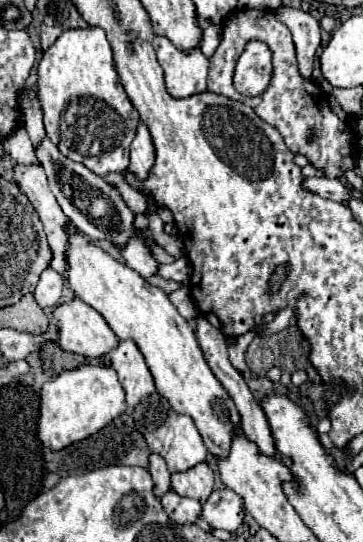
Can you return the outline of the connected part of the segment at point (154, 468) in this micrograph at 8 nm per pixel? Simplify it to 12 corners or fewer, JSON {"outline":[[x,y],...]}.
{"outline":[[157,454],[149,456],[149,474],[155,496],[171,488],[167,464]]}

